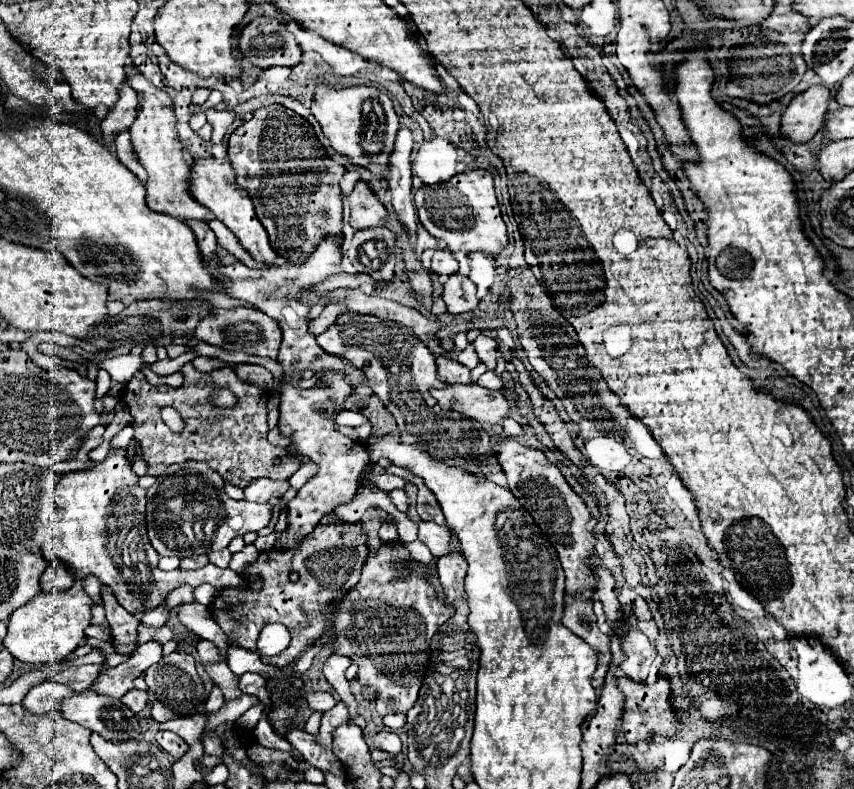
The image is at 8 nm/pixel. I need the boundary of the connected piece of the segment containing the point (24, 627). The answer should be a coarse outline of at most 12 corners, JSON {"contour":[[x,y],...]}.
{"contour":[[81,584],[39,592],[13,612],[5,648],[27,664],[63,662],[85,640]]}

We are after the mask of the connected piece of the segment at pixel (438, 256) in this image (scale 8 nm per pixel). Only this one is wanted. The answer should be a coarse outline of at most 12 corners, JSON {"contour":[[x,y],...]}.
{"contour":[[449,250],[433,254],[433,274],[455,274],[457,260]]}

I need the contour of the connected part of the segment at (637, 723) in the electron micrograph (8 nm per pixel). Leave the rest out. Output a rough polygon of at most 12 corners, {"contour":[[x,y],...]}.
{"contour":[[621,676],[621,730],[629,744],[681,728],[669,680],[637,684]]}

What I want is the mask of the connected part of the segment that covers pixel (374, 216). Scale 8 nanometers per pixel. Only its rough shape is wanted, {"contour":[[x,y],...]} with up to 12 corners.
{"contour":[[357,182],[349,204],[355,230],[383,226],[385,206],[367,182]]}

